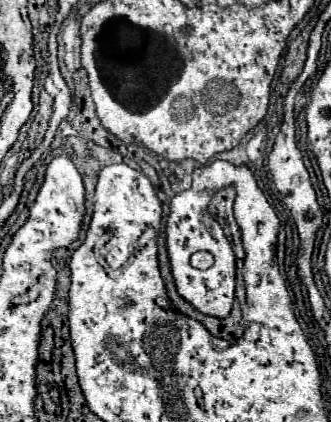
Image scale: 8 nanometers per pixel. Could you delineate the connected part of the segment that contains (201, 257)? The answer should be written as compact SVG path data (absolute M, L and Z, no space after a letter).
M196 252L196 254L192 254L190 264L192 264L194 268L206 270L206 268L210 268L210 266L214 264L214 258L212 258L212 254L210 254L210 252Z

